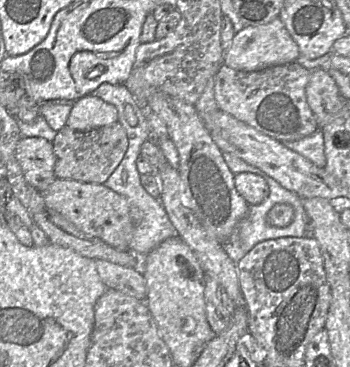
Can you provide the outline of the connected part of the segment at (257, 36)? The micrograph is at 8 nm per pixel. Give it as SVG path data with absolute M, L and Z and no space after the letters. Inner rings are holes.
M277 17L267 24L245 26L236 33L229 49L224 54L223 64L235 70L253 72L293 63L300 55L298 45L290 36L281 19Z

